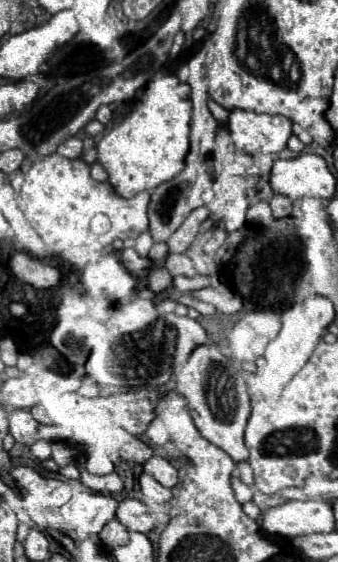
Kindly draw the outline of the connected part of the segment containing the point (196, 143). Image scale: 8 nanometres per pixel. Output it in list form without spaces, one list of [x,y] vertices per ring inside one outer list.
[[[197,55],[197,61],[189,63],[189,77],[187,83],[191,85],[191,103],[193,103],[193,121],[191,121],[191,149],[185,157],[185,167],[183,171],[173,177],[171,181],[159,185],[151,193],[151,203],[149,203],[149,231],[153,235],[153,241],[167,241],[179,225],[185,221],[185,217],[205,205],[203,201],[203,191],[219,191],[219,175],[221,175],[221,159],[217,157],[217,129],[219,123],[213,119],[211,111],[207,109],[207,75],[205,75],[205,63],[199,61],[201,57]]]

